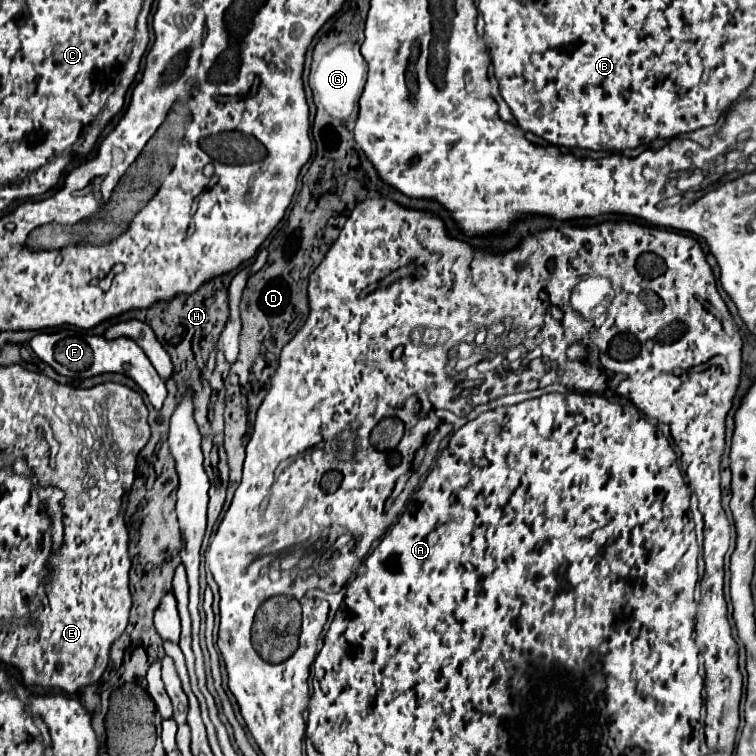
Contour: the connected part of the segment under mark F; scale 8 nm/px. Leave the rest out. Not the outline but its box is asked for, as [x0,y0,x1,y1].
[31,326,167,410]

